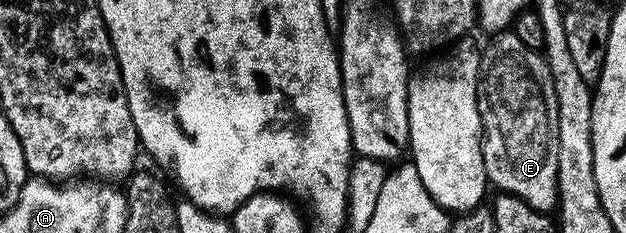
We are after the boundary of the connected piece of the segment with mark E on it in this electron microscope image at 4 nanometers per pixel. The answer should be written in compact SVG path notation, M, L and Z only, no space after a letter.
M503 31L491 41L478 66L486 180L495 190L527 201L538 213L553 214L558 203L558 108L550 69L545 56L524 47L513 31Z

